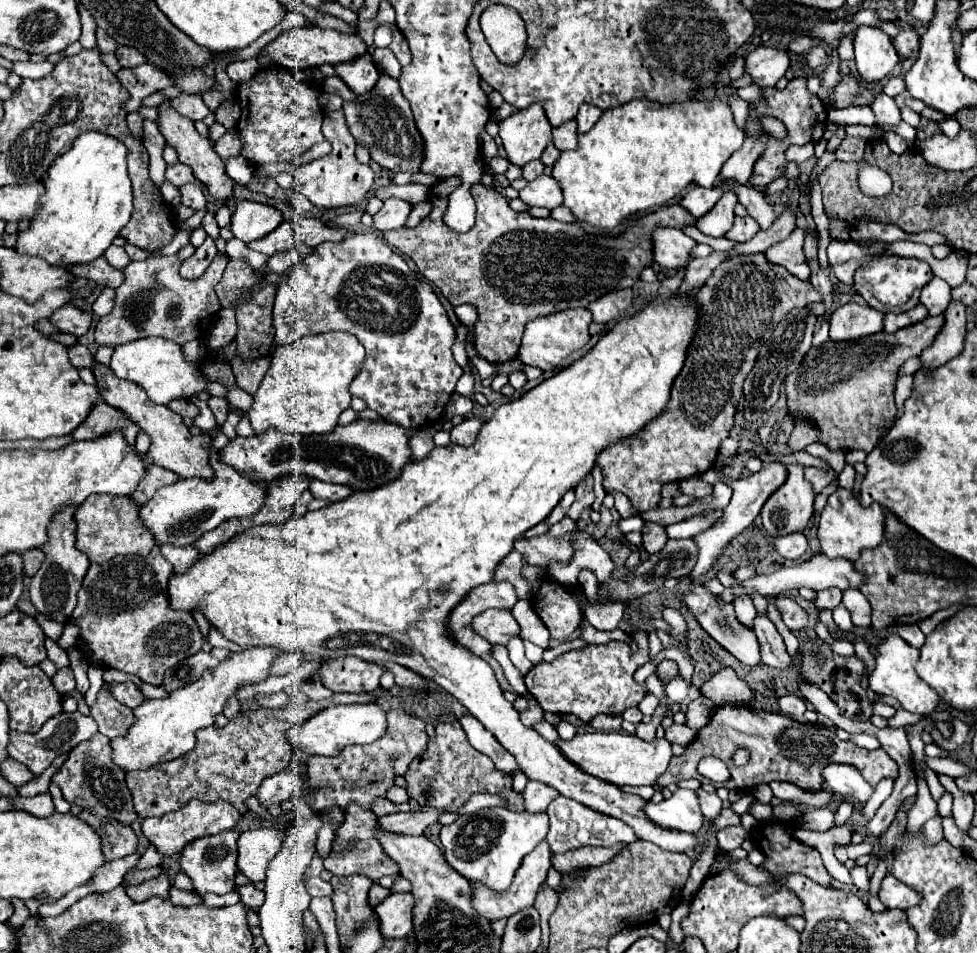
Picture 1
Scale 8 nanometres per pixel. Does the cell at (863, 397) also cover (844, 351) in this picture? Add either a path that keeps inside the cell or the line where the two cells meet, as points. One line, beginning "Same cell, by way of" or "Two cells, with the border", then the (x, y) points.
Same cell, by way of (858, 374)

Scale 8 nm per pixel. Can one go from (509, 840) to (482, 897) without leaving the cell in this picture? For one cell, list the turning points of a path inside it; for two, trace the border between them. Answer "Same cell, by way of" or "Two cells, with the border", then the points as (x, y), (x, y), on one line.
Two cells, with the border (468, 880), (484, 883), (486, 887), (491, 887), (497, 892), (505, 891), (513, 883), (516, 871), (519, 869), (523, 858), (530, 854), (545, 839)

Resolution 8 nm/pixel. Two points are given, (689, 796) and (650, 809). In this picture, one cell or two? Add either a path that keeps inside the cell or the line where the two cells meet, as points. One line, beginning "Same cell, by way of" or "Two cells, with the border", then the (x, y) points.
Same cell, by way of (669, 815)

